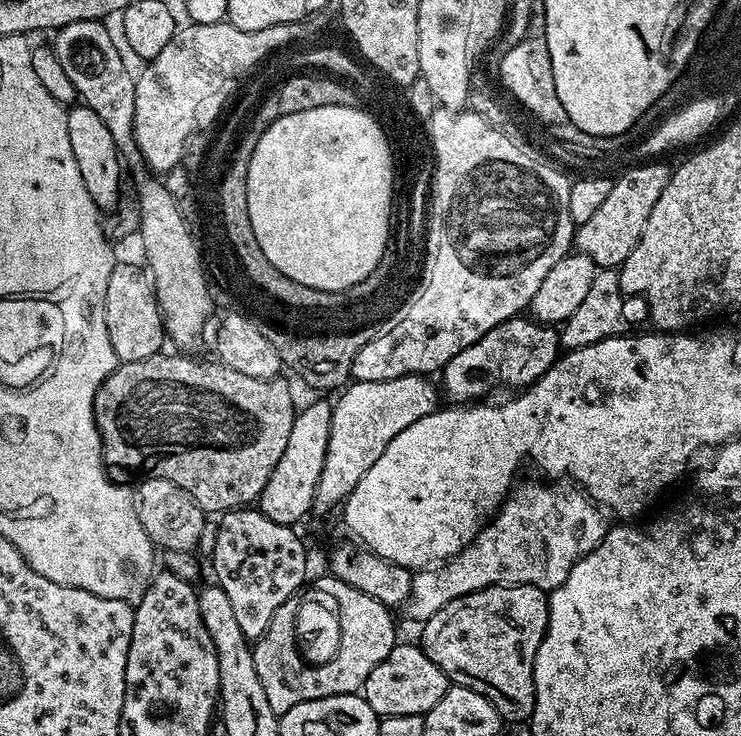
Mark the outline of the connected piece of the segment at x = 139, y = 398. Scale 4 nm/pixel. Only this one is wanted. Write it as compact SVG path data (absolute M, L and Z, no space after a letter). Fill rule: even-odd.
M161 354L142 358L142 362L117 363L116 368L102 382L94 398L94 414L96 415L96 429L100 431L100 445L104 451L104 462L109 469L117 468L120 472L137 472L137 477L145 480L162 478L166 482L174 482L199 506L205 514L223 514L234 512L259 501L266 482L270 482L270 474L274 474L274 466L286 451L286 442L290 442L290 428L294 426L294 418L298 411L297 405L292 405L292 392L284 378L262 380L249 378L246 374L238 374L238 370L230 370L225 364L213 362L207 364L204 360L191 360L191 355L176 354L167 356Z

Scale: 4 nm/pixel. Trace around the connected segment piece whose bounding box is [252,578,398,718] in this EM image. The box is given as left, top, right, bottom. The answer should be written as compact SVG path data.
M335 578L329 579L327 599L334 605L334 611L340 623L340 641L338 642L338 654L330 658L325 664L307 664L300 657L296 648L296 609L295 599L282 602L278 610L270 618L270 626L260 635L259 640L252 644L252 657L254 658L254 670L258 670L258 679L262 681L262 690L266 693L266 702L270 702L270 710L274 710L276 717L285 716L294 706L302 702L314 702L318 698L330 698L331 696L351 696L363 689L366 678L370 678L370 670L390 654L390 650L398 643L396 636L396 624L392 621L393 613L378 598L370 598L370 594L362 594L362 590L354 590L354 586L346 586L346 582Z

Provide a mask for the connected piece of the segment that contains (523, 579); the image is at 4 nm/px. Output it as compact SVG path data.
M552 482L548 484L524 484L513 487L508 493L503 504L500 505L495 516L484 525L483 530L468 543L467 546L460 551L457 556L453 556L450 560L445 560L439 566L429 567L427 570L420 570L413 575L412 589L408 595L406 611L412 620L423 622L429 620L434 614L438 614L438 610L442 610L442 606L446 606L450 602L454 602L454 598L462 598L471 592L477 592L483 588L492 588L496 584L529 584L530 586L538 586L543 592L551 593L552 589L562 586L562 582L566 582L566 574L570 574L570 570L578 563L586 554L590 554L590 550L594 550L602 542L602 538L608 533L609 525L604 524L605 513L593 501L589 500L587 495L579 487L567 486L563 488L563 483Z

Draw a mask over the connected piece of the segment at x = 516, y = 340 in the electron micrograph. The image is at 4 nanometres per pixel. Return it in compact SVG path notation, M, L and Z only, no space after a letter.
M527 315L511 316L508 320L503 320L498 326L494 326L494 330L490 330L486 334L482 334L482 338L478 338L478 342L474 342L470 346L466 346L466 350L458 350L458 354L454 354L454 358L450 358L448 365L442 369L442 377L444 376L444 388L442 384L442 392L448 396L453 396L455 403L460 406L467 405L469 402L480 402L485 399L487 392L492 392L496 387L512 388L511 390L523 390L529 388L531 384L535 384L538 378L542 378L542 374L546 374L546 370L550 370L550 366L555 364L561 355L560 333L551 324L541 324L539 320L533 320Z

